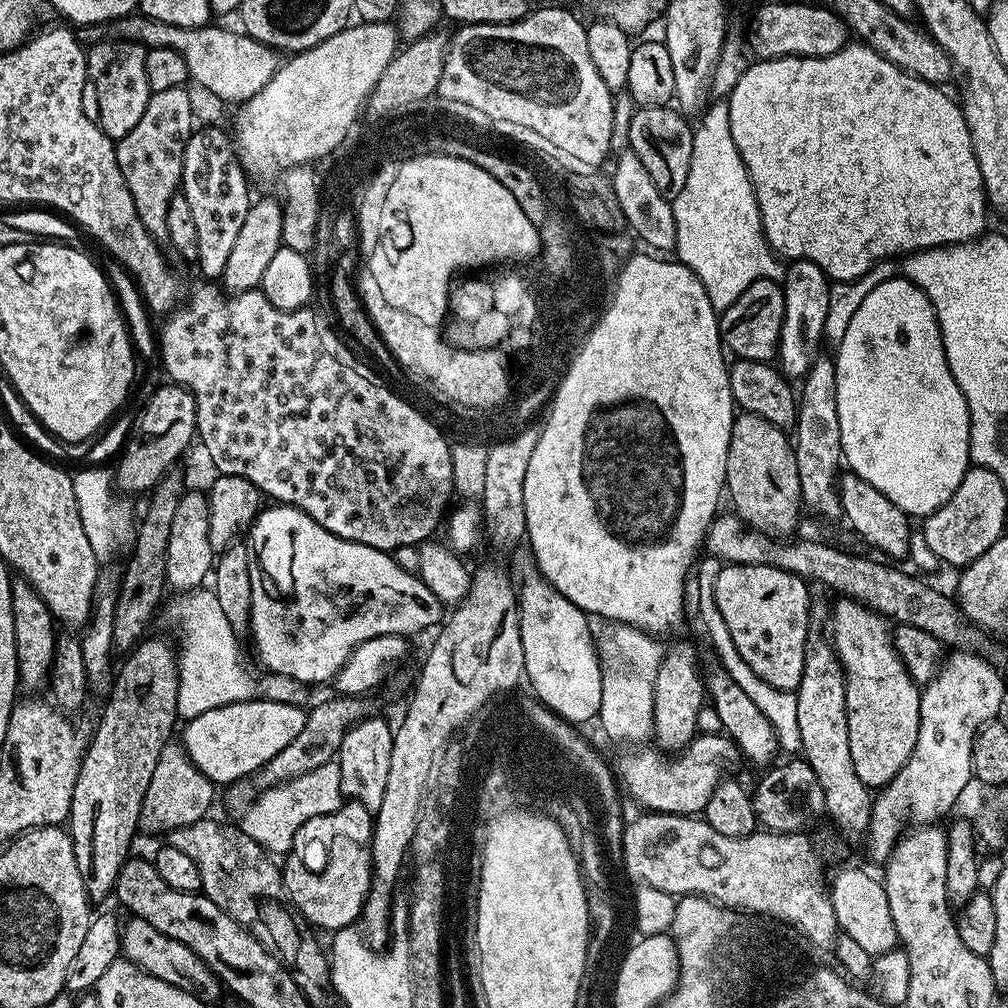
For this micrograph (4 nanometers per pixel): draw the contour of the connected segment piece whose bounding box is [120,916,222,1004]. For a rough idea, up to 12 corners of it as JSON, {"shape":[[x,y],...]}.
{"shape":[[132,916],[120,950],[146,974],[205,1004],[220,980],[188,946]]}

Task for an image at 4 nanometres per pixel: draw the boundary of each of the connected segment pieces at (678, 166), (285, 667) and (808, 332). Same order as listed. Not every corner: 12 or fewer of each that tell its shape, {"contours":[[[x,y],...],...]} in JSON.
{"contours":[[[637,107],[630,148],[667,198],[686,186],[693,125]],[[265,507],[250,640],[324,684],[353,648],[441,623],[387,552]],[[785,267],[778,367],[802,378],[821,351],[830,281]]]}

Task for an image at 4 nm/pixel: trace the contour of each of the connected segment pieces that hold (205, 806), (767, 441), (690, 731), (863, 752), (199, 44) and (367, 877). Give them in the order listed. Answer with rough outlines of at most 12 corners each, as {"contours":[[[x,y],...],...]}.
{"contours":[[[183,743],[158,754],[139,831],[205,819],[216,792]],[[732,421],[726,496],[750,527],[793,535],[802,513],[789,433]],[[696,648],[664,649],[653,690],[661,749],[683,750],[706,704]],[[830,608],[854,771],[870,790],[918,742],[922,688],[887,616]],[[133,14],[118,40],[170,46],[191,83],[249,100],[280,67],[243,31],[183,28]],[[322,816],[282,864],[316,930],[361,919],[371,851]]]}

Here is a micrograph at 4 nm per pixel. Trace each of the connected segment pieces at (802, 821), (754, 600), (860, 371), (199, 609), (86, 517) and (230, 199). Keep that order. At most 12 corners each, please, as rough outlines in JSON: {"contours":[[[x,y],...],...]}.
{"contours":[[[803,758],[777,763],[754,787],[757,821],[802,832],[825,815]],[[772,565],[714,585],[742,662],[778,690],[802,682],[809,585]],[[874,287],[835,349],[847,467],[923,518],[970,414],[930,298]],[[211,587],[173,595],[177,717],[241,704],[264,684],[244,665]],[[104,466],[72,476],[82,530],[97,560],[134,539],[127,495]],[[231,135],[186,142],[182,195],[203,279],[221,279],[253,204]]]}

